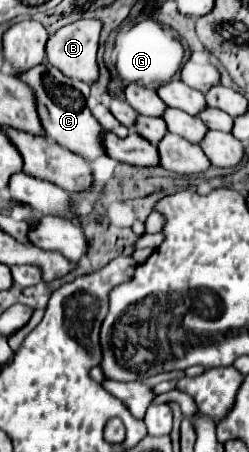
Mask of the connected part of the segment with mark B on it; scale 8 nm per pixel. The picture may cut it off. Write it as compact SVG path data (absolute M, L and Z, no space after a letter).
M78 20L66 24L46 42L46 58L68 78L94 82L98 78L96 50L102 24L98 20Z

